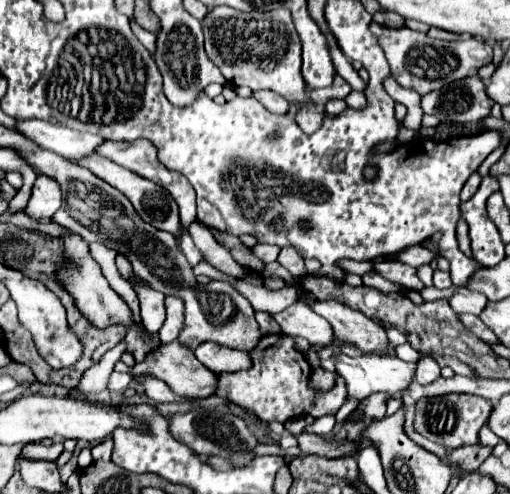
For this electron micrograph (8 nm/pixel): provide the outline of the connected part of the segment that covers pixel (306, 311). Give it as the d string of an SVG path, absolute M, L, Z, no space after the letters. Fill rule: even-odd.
M302 296L294 306L272 314L272 318L280 324L284 334L294 334L306 338L310 344L330 344L334 340L332 326L324 318L320 318L316 312L312 312L310 296Z

